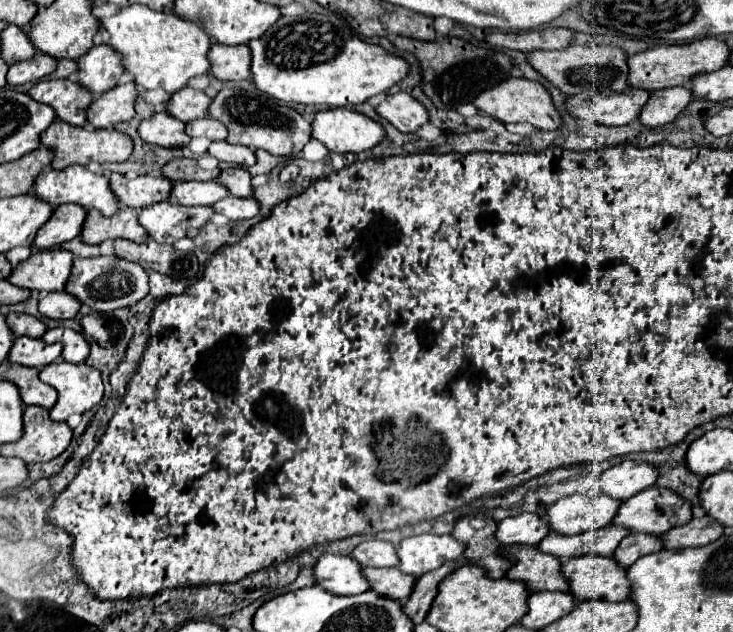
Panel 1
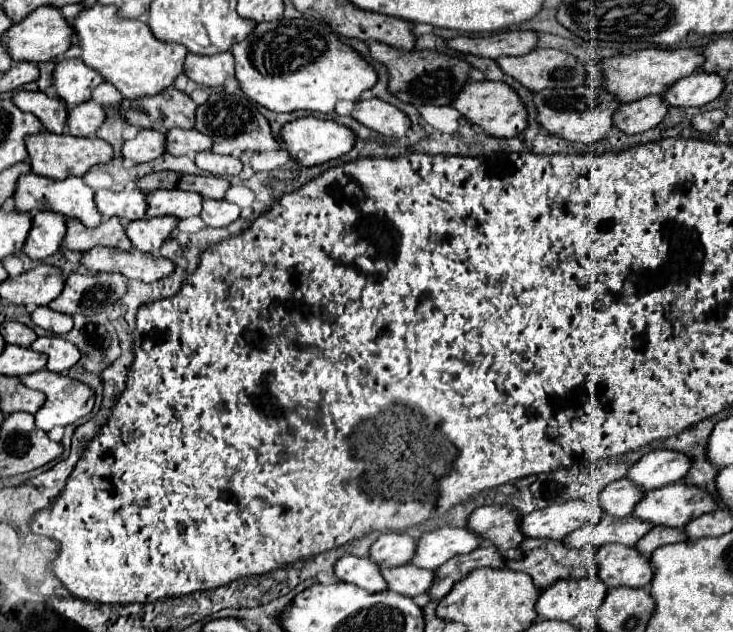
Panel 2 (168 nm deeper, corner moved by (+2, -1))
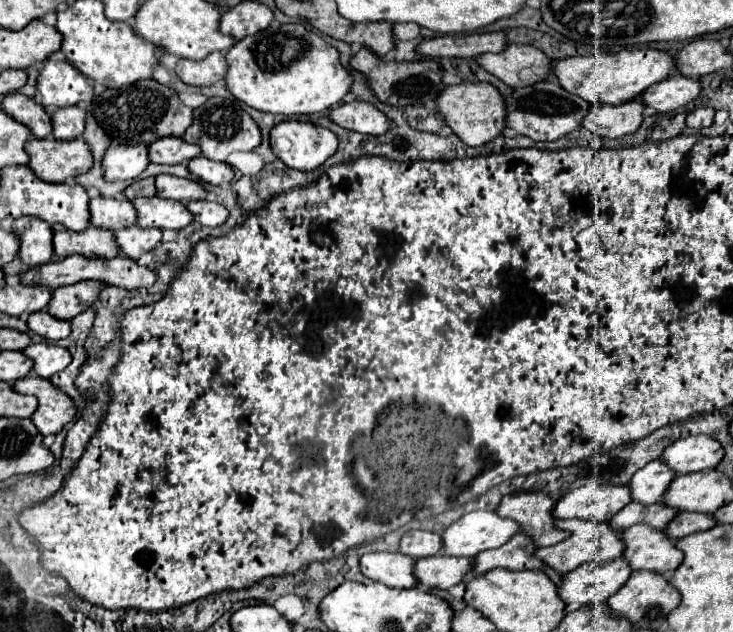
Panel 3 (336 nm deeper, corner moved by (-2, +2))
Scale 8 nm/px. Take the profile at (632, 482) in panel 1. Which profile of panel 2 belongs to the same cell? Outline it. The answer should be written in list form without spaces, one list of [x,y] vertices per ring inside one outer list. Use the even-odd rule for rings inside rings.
[[[649,451],[627,471],[627,479],[643,491],[681,481],[689,469],[689,457],[677,451]]]

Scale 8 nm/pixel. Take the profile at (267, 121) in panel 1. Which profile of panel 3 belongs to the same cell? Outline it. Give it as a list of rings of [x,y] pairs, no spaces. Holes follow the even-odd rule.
[[[209,98],[203,106],[193,110],[193,124],[181,138],[185,142],[197,144],[205,158],[225,162],[231,152],[253,150],[261,142],[261,132],[253,118],[241,108],[241,102],[235,102],[235,98]]]

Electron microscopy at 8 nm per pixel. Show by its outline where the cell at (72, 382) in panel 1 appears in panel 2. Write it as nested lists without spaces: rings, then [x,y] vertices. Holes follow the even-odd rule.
[[[41,369],[41,371],[35,371],[31,375],[21,377],[21,381],[23,381],[23,385],[37,389],[37,391],[43,391],[47,395],[45,405],[35,413],[35,425],[43,431],[51,431],[57,425],[75,423],[81,417],[85,417],[87,413],[91,413],[91,409],[95,405],[95,391],[87,383],[71,379],[69,375],[63,375],[63,373],[53,373],[49,369]]]

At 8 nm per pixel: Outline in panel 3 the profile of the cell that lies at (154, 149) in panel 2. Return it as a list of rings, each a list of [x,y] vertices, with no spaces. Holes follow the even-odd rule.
[[[109,146],[103,154],[103,178],[107,182],[137,178],[149,164],[145,148],[147,146]]]

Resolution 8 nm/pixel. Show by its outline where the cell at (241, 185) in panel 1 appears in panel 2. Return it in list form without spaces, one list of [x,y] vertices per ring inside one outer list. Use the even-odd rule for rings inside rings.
[[[183,175],[177,185],[177,189],[195,191],[195,193],[201,193],[203,197],[211,197],[211,199],[223,199],[229,187],[231,187],[229,181],[215,177],[215,175]]]

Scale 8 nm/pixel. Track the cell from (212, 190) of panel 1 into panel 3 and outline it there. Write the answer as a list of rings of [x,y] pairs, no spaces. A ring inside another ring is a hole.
[[[157,196],[137,198],[133,206],[137,210],[137,226],[141,228],[181,230],[193,220],[193,216],[189,216],[189,210],[185,210],[185,204],[161,200]]]

